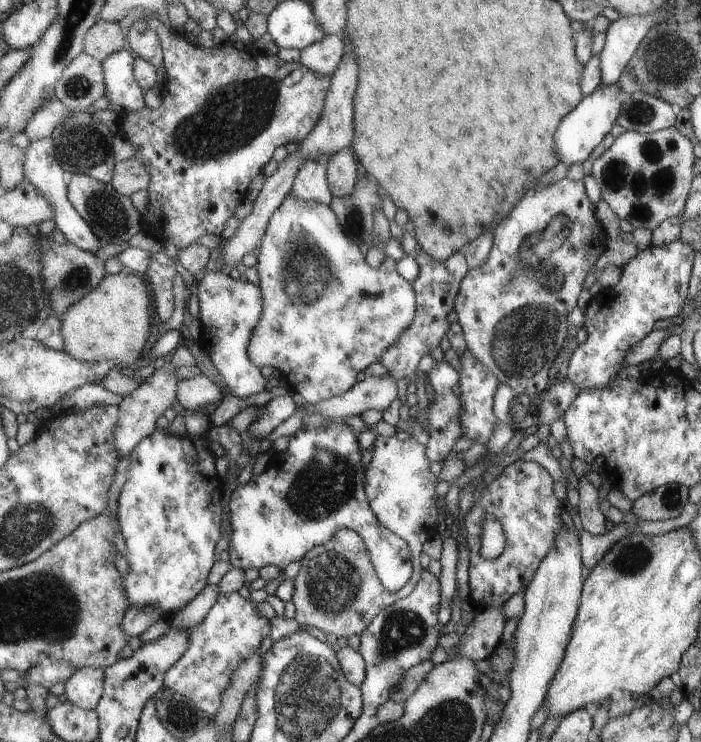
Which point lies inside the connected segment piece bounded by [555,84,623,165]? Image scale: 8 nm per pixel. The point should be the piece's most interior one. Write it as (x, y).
(580, 133)

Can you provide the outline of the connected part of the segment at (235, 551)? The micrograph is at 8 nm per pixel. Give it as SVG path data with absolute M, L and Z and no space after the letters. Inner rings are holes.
M330 419L330 424L326 429L305 430L300 428L295 431L292 434L289 446L285 451L286 458L278 458L278 460L276 460L276 464L278 464L276 469L268 468L266 472L263 472L258 476L254 475L246 484L239 485L231 494L231 501L229 502L228 508L231 516L232 536L231 539L228 540L227 548L230 553L229 562L232 564L232 567L237 567L244 571L254 568L260 570L261 567L275 565L282 571L290 563L299 560L301 561L314 546L328 542L340 528L350 527L366 540L366 546L367 550L370 552L371 562L374 564L376 575L379 576L379 580L383 583L383 586L386 587L388 591L397 592L404 584L407 584L413 574L410 547L405 539L400 538L400 536L397 536L394 532L390 532L386 529L375 515L375 511L371 509L372 504L368 502L367 493L364 490L365 467L362 466L362 463L360 462L360 458L362 458L361 451L359 437L356 437L356 434L350 430L350 427L344 424L343 419Z

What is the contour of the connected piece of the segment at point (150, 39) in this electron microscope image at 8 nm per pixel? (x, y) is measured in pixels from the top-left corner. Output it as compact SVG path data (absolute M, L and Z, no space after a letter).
M135 20L128 26L129 48L135 57L152 63L155 68L163 66L163 48L156 32L147 27L142 20Z

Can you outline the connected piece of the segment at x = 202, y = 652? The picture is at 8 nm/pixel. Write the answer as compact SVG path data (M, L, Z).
M219 594L206 618L189 632L188 650L166 673L163 686L190 698L213 718L223 706L224 690L231 686L240 664L260 648L260 642L270 634L270 622L258 612L252 600L240 594Z

